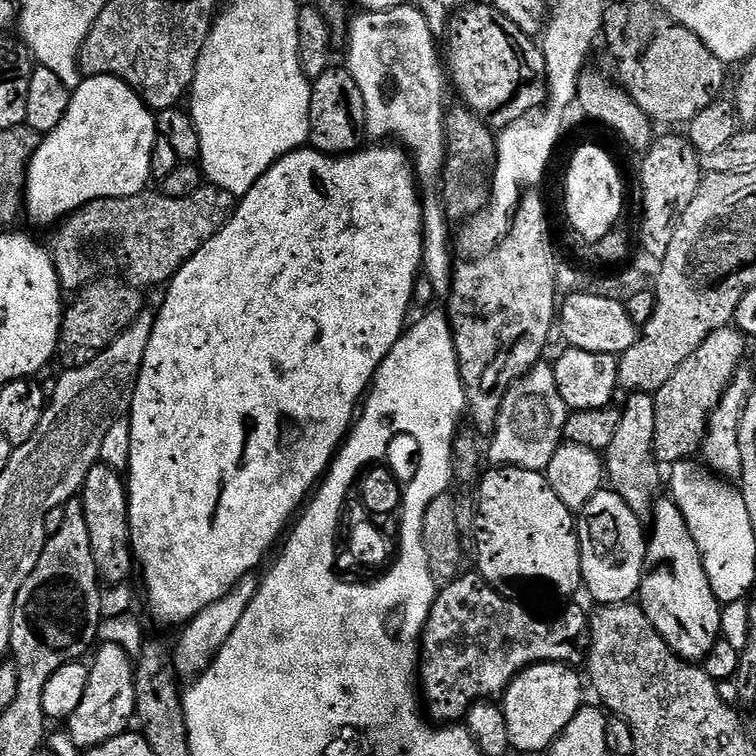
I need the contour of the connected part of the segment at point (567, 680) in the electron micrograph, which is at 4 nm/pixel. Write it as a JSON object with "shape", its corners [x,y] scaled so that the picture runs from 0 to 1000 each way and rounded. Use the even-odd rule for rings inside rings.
{"shape":[[[745,876],[706,878],[679,897],[664,918],[669,966],[679,991],[688,995],[718,996],[749,966],[749,960],[765,944],[772,926],[772,905],[761,882]]]}

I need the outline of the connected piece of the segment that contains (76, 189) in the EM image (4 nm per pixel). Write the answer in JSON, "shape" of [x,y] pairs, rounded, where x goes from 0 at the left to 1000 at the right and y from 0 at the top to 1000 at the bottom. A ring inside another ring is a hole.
{"shape":[[[118,101],[107,104],[106,112],[95,122],[95,128],[82,161],[77,161],[77,167],[71,167],[71,172],[54,184],[53,190],[48,194],[46,204],[42,205],[42,212],[37,217],[37,231],[32,245],[30,262],[30,269],[34,271],[34,286],[37,280],[38,288],[48,296],[70,295],[69,298],[73,298],[83,291],[86,286],[95,284],[108,272],[114,272],[126,265],[149,265],[163,259],[181,259],[184,254],[189,254],[197,247],[196,237],[201,233],[201,200],[206,196],[206,188],[209,190],[206,155],[201,144],[185,131],[185,126],[171,111],[149,101]]]}

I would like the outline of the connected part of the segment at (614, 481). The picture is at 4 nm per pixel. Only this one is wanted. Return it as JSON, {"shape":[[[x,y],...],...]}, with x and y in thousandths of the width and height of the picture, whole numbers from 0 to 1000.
{"shape":[[[835,520],[823,538],[811,583],[799,597],[802,632],[808,649],[816,651],[835,677],[861,679],[874,655],[874,618],[864,601],[866,579],[866,532],[861,520]]]}

